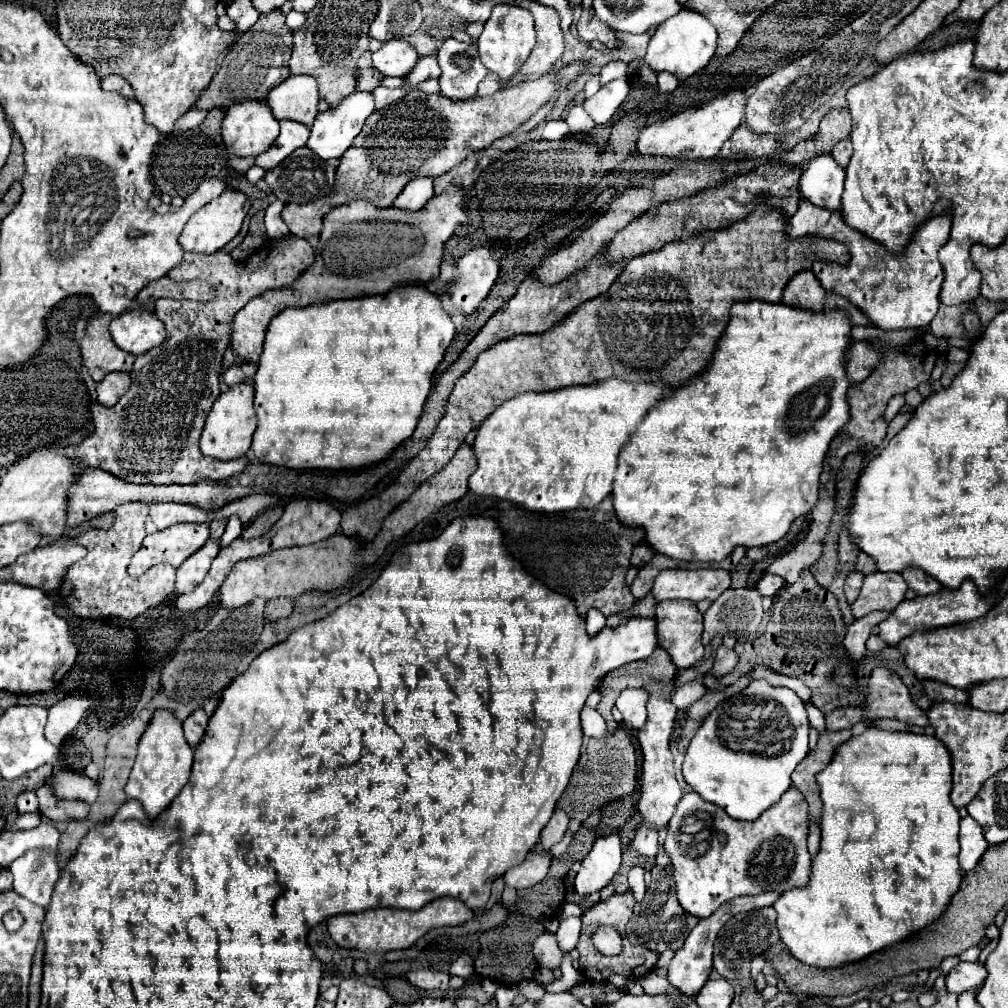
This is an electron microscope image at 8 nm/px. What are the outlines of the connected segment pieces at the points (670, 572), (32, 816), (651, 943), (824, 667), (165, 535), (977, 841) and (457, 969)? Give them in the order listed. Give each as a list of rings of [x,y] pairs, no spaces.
[[[664,569],[654,579],[652,595],[656,603],[662,603],[664,599],[686,599],[692,603],[698,603],[702,599],[716,599],[730,587],[730,573],[724,569]]]
[[[26,813],[26,815],[18,815],[14,829],[34,829],[36,825],[40,825],[42,817],[38,813]]]
[[[660,849],[660,853],[656,855],[656,865],[652,867],[652,883],[646,891],[646,897],[638,907],[634,907],[634,915],[626,927],[626,937],[630,939],[630,943],[644,945],[654,953],[662,953],[666,949],[672,949],[672,951],[682,949],[686,937],[698,923],[698,919],[694,915],[688,915],[676,899],[674,873],[670,865],[672,863],[668,863],[668,855],[664,855],[664,849]]]
[[[804,571],[802,577],[786,585],[774,601],[772,613],[770,613],[770,625],[766,625],[764,633],[758,635],[758,639],[746,641],[736,645],[734,649],[740,655],[740,661],[736,669],[724,677],[718,679],[720,685],[728,685],[736,681],[742,673],[748,673],[756,665],[766,665],[774,669],[776,673],[798,677],[812,689],[812,703],[822,711],[830,713],[836,707],[852,707],[862,703],[862,695],[848,695],[844,687],[832,681],[832,671],[842,663],[844,659],[844,647],[842,639],[846,635],[846,625],[842,621],[838,601],[828,593],[824,587],[820,587],[814,581],[814,575],[810,571]]]
[[[180,523],[146,535],[140,551],[128,565],[130,577],[140,577],[148,567],[158,563],[170,563],[172,567],[178,567],[208,541],[208,533],[208,525]]]
[[[970,815],[960,819],[960,845],[962,845],[960,867],[962,871],[970,871],[980,863],[984,851],[989,846],[984,839],[982,827]]]
[[[462,953],[452,965],[450,965],[450,973],[452,975],[460,975],[464,979],[470,979],[474,975],[474,967],[472,967],[472,957],[468,953]]]

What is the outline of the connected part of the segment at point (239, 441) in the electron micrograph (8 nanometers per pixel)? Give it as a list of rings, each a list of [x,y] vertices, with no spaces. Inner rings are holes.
[[[238,383],[238,385],[228,387],[214,401],[214,405],[206,417],[202,437],[200,437],[200,449],[204,455],[220,459],[220,461],[230,461],[230,459],[238,459],[240,455],[246,455],[250,451],[252,435],[258,425],[252,399],[254,399],[254,385],[252,383]]]

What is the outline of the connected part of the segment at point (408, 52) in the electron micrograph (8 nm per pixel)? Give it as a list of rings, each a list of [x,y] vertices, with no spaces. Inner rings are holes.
[[[392,39],[392,43],[384,43],[376,53],[372,53],[374,69],[378,69],[386,77],[406,77],[416,67],[420,55],[416,49],[402,39]]]

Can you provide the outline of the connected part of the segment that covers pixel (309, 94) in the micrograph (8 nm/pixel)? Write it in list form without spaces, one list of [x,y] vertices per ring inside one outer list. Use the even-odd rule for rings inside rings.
[[[290,75],[268,95],[268,105],[276,119],[290,119],[312,127],[318,113],[318,83],[308,75]]]

